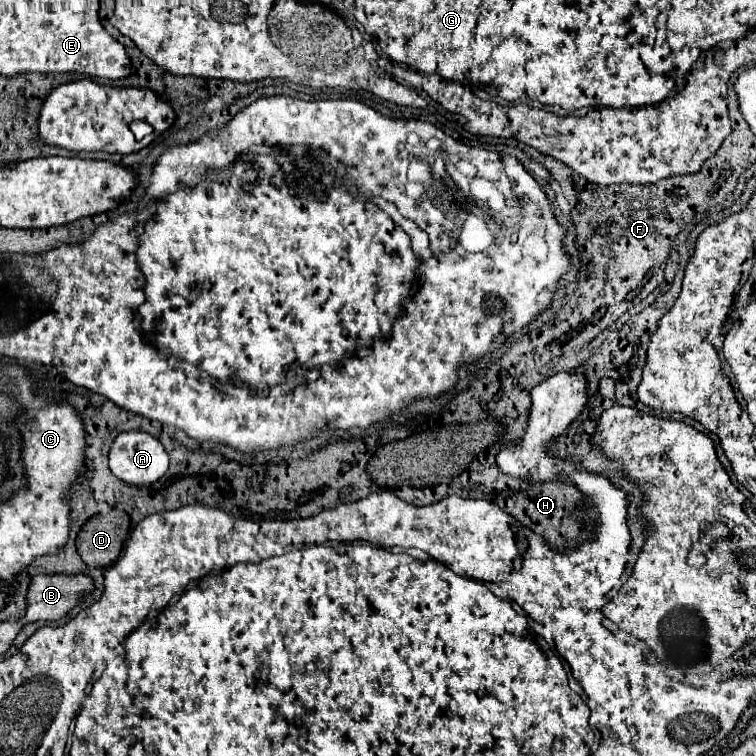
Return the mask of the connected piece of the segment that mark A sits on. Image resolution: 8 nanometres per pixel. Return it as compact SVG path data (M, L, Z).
M122 432L110 448L110 470L128 486L150 486L168 470L168 452L148 432Z

